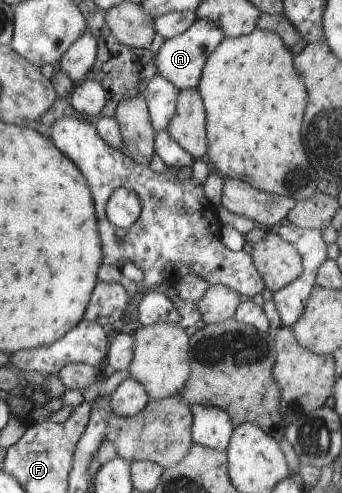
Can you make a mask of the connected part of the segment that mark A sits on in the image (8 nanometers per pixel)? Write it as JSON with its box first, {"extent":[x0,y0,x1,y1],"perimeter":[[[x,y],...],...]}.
{"extent":[154,18,225,91],"perimeter":[[[198,18],[184,33],[167,39],[159,49],[154,56],[157,74],[173,83],[180,91],[195,88],[208,56],[224,38],[225,35],[217,24]]]}

